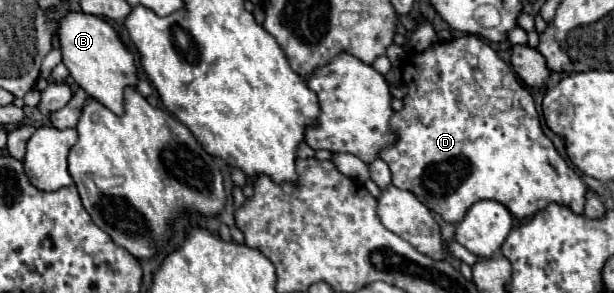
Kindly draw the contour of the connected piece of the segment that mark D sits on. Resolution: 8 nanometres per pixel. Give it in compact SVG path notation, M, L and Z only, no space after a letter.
M460 36L450 42L438 42L426 52L408 54L400 70L408 94L404 108L390 120L398 132L398 142L380 152L396 188L416 194L420 202L452 224L462 222L468 208L478 200L496 200L518 220L534 216L534 212L540 212L552 202L568 206L574 214L584 214L586 184L542 132L530 92L484 40L478 36Z

